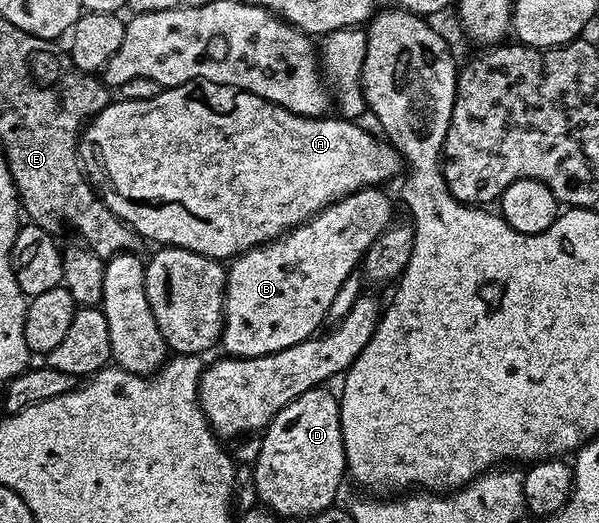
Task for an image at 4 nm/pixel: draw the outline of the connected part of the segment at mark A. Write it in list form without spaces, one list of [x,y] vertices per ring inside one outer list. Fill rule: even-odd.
[[[200,79],[182,83],[176,87],[160,89],[157,97],[149,97],[149,101],[129,101],[116,98],[100,109],[95,118],[84,126],[79,141],[79,154],[82,162],[88,168],[91,166],[95,170],[93,186],[105,206],[144,240],[152,239],[155,245],[180,247],[189,249],[193,253],[201,253],[210,259],[230,261],[236,255],[243,255],[245,252],[259,247],[262,243],[269,243],[281,235],[286,235],[288,231],[292,231],[294,227],[300,227],[308,219],[312,219],[318,211],[324,211],[329,204],[344,199],[346,195],[360,191],[362,187],[379,187],[386,179],[400,174],[401,156],[390,143],[380,138],[378,134],[370,135],[365,128],[359,127],[363,125],[358,122],[342,117],[331,118],[310,119],[284,107],[279,107],[276,103],[265,101],[253,93],[241,91],[237,87]]]

